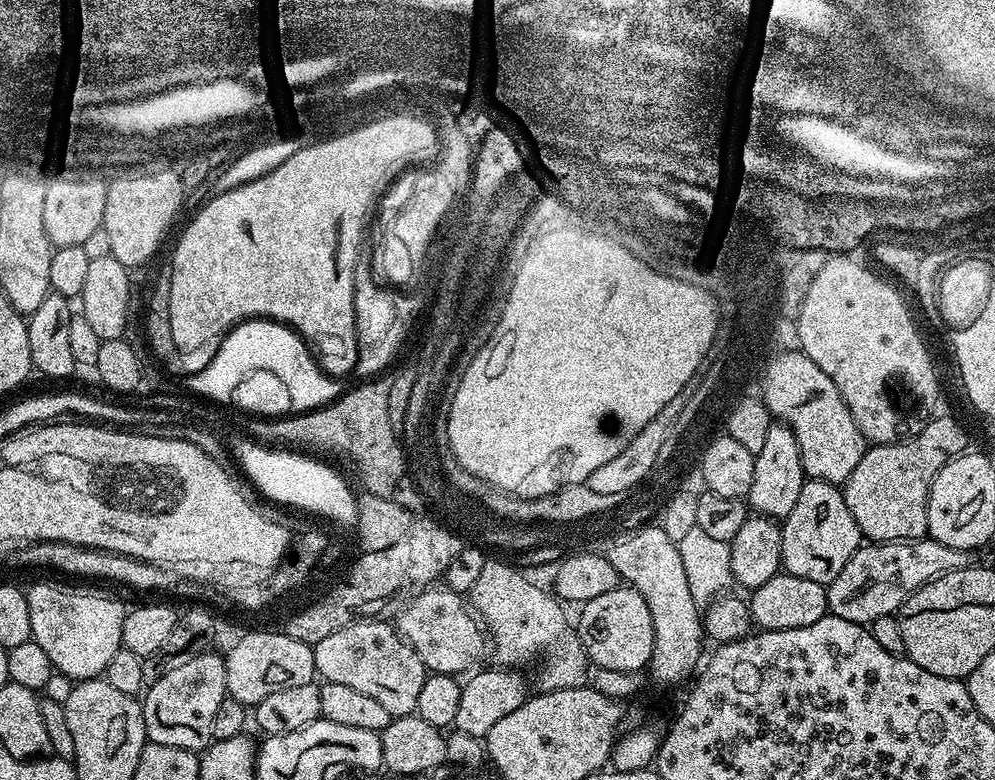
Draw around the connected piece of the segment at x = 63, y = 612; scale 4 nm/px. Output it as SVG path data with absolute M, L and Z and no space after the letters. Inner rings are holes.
M36 584L27 589L32 639L46 650L53 669L73 682L103 677L110 658L122 646L126 604L96 592L75 592L60 584Z

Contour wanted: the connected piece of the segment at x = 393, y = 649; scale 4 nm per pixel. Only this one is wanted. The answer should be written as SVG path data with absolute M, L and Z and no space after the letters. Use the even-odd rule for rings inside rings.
M361 619L327 635L312 649L316 671L324 682L339 682L374 698L395 718L411 716L418 706L418 693L426 669L422 658L401 638L391 623Z

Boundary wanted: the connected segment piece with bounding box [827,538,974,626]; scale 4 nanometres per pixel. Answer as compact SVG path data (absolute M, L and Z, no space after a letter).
M931 538L861 545L836 579L827 585L829 613L855 624L869 625L879 617L897 613L909 596L937 576L971 567L972 559L973 553L954 550Z

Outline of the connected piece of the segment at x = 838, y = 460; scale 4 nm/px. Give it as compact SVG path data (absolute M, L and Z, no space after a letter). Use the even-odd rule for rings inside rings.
M799 350L781 351L771 358L768 369L762 372L762 399L773 417L787 424L794 438L798 438L805 477L843 485L850 474L854 474L854 466L862 462L866 441L838 386L834 386L820 367Z

